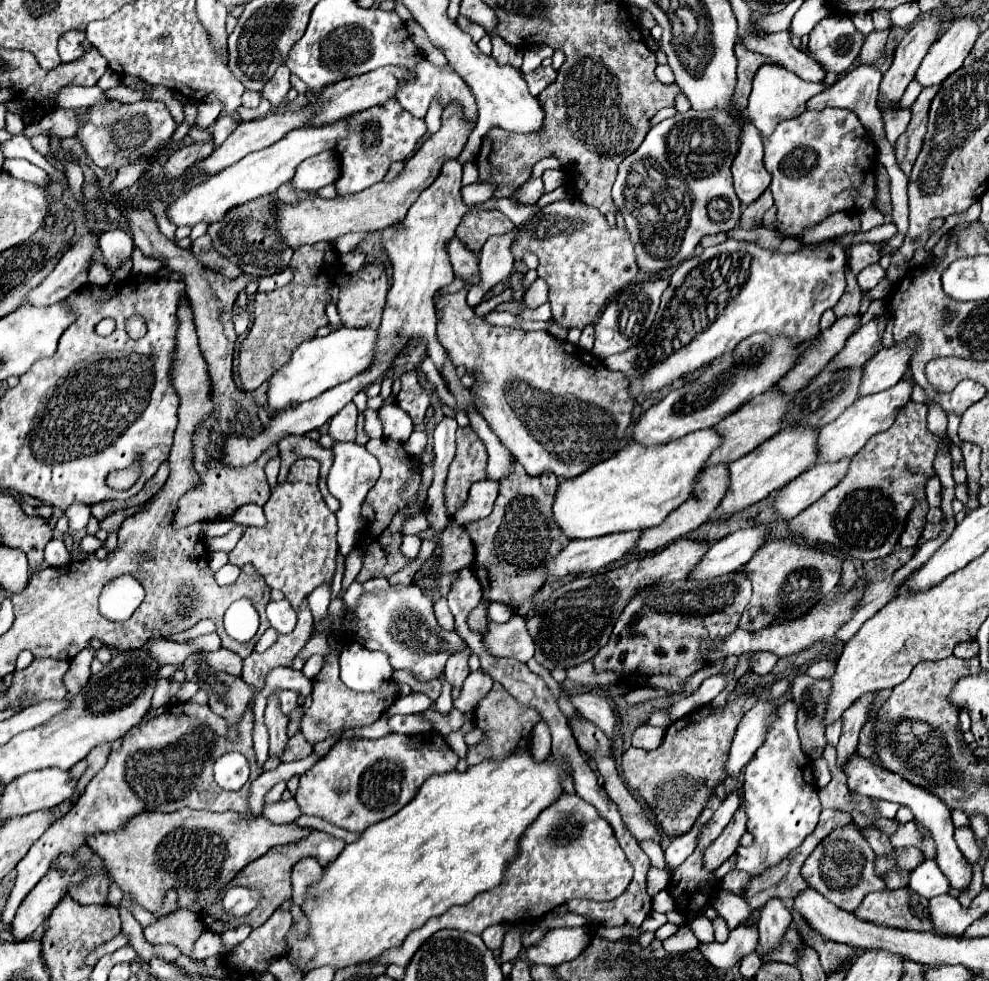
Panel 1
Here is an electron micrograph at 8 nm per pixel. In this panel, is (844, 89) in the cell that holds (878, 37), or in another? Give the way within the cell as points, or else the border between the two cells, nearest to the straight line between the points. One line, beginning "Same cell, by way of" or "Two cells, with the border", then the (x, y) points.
Two cells, with the border (857, 64), (877, 67), (877, 70), (880, 70), (880, 73), (883, 74)

